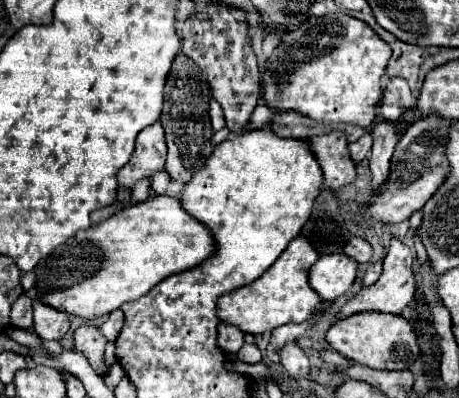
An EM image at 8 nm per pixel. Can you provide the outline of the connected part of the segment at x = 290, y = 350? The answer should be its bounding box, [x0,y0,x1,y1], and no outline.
[279,343,309,377]

